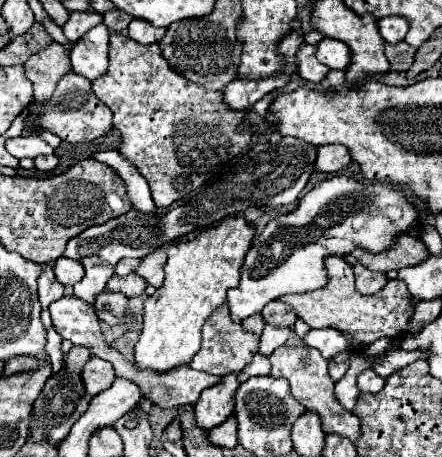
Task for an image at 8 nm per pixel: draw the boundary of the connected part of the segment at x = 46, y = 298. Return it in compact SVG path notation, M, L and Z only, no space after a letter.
M46 264L46 268L38 278L38 296L40 296L42 308L48 308L54 300L60 300L64 296L64 286L56 282L56 276L50 264Z

